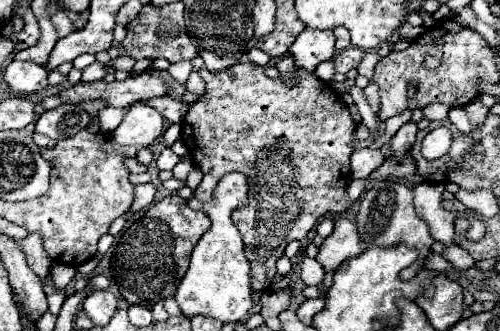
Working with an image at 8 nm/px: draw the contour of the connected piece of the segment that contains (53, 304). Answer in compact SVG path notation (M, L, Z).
M44 278L44 288L46 288L46 296L48 296L48 310L52 312L52 314L58 314L60 312L60 308L62 308L62 304L64 304L64 298L66 298L66 292L62 290L62 292L54 292L52 288L50 288L50 278Z

